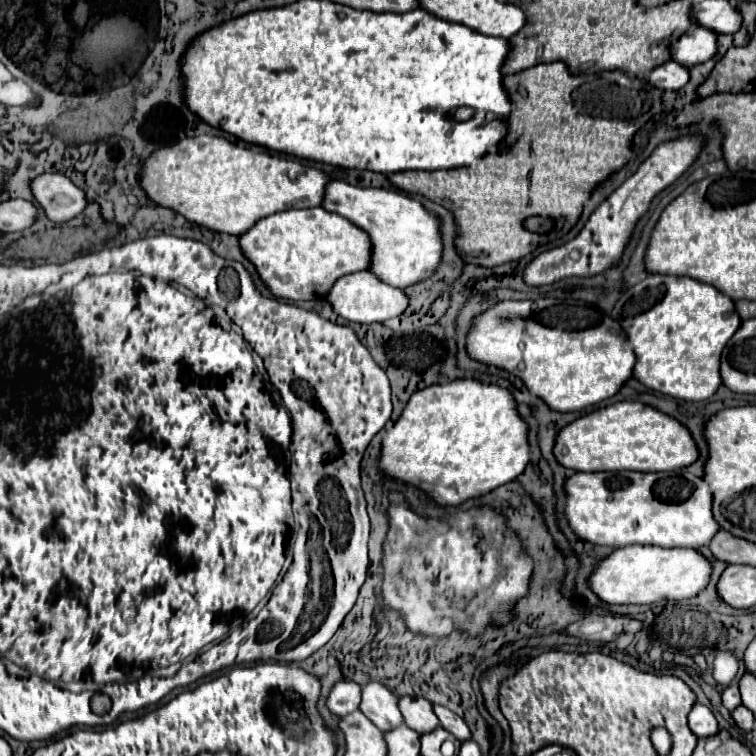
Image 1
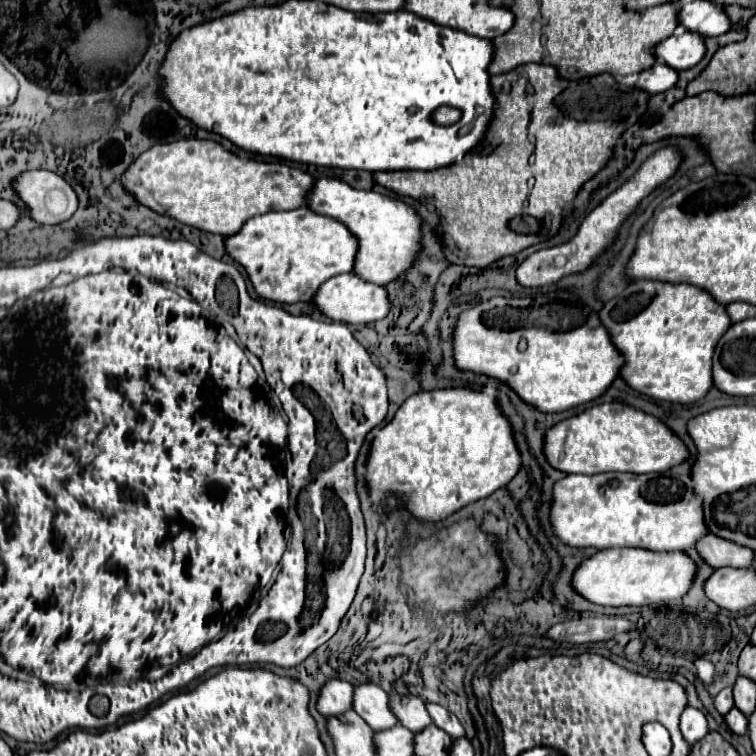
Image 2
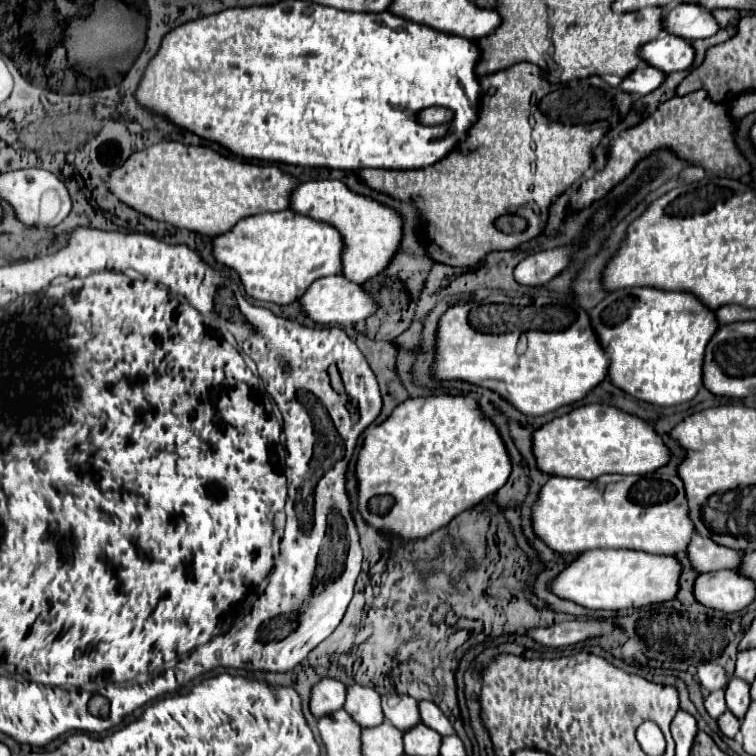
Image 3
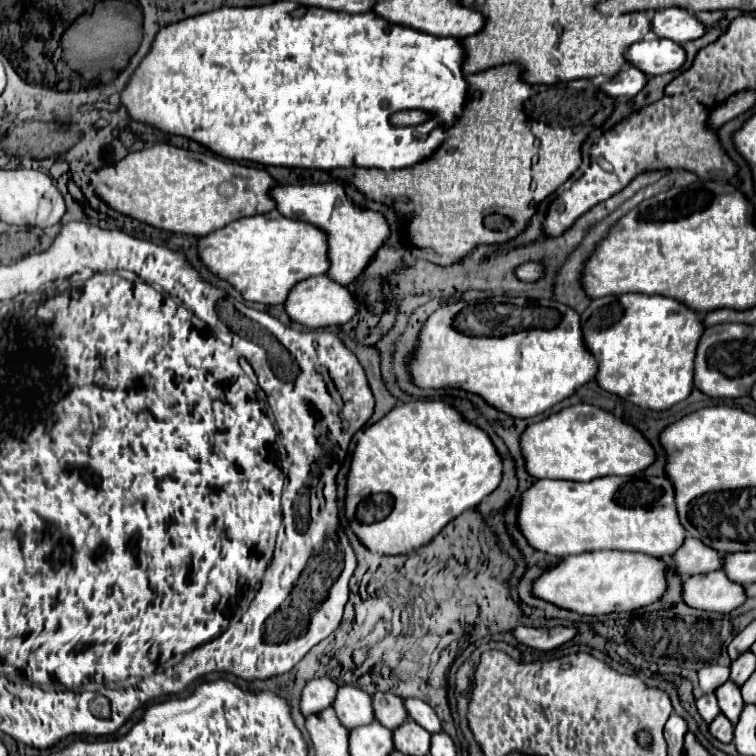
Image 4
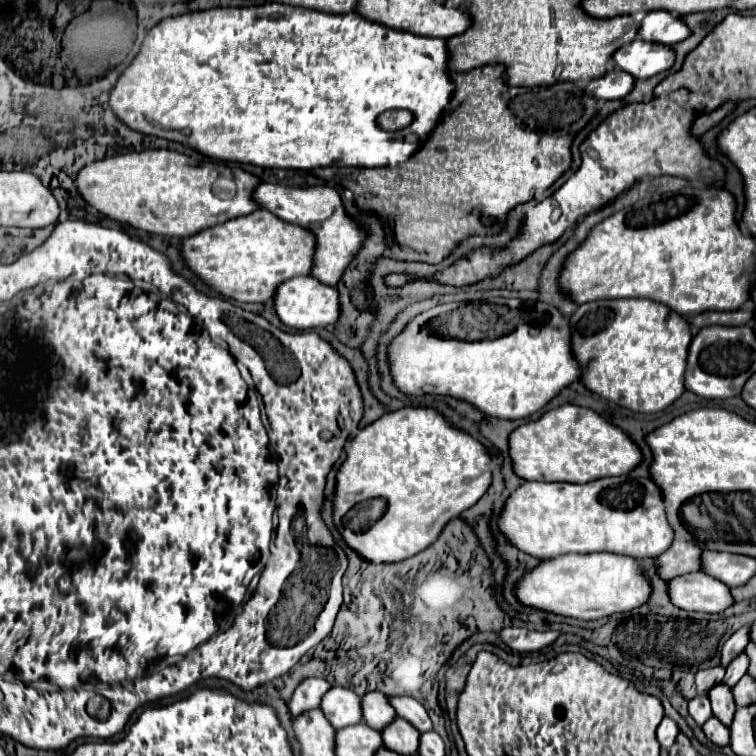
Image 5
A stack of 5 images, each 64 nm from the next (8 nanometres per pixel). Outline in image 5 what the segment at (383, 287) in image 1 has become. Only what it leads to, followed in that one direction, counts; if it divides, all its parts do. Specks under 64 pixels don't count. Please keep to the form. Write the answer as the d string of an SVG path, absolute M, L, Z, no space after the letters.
M298 276L288 282L284 282L274 298L276 304L276 314L280 320L290 326L296 324L300 330L312 330L312 328L326 328L330 324L336 324L342 314L342 304L340 304L340 292L336 286L322 284L320 280L312 276Z

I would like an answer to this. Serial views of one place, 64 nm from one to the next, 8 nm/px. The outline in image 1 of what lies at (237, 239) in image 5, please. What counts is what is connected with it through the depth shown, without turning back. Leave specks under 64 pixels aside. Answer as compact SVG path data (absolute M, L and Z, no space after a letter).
M322 206L266 216L240 236L240 246L274 296L288 300L328 296L328 288L340 276L372 266L372 240L368 240L368 234L350 224L348 218L336 216L336 212L328 212Z

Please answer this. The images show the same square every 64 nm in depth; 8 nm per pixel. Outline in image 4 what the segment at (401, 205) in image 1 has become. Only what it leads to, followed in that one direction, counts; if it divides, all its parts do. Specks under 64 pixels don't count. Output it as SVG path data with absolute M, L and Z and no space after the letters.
M338 182L278 186L272 190L272 198L276 200L278 210L284 216L310 222L328 234L328 244L330 244L328 256L332 260L328 276L340 284L350 284L358 280L364 268L368 268L370 262L376 258L376 252L386 244L392 232L384 214L354 204L346 196L342 184Z

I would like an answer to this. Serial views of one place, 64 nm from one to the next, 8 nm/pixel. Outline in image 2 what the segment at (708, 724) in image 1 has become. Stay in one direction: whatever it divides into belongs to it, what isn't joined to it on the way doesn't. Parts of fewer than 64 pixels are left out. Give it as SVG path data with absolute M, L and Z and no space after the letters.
M686 708L682 718L680 718L680 730L684 734L684 738L688 740L688 744L696 744L696 740L702 740L708 732L710 732L710 726L708 726L708 716L704 710L698 710L698 708Z

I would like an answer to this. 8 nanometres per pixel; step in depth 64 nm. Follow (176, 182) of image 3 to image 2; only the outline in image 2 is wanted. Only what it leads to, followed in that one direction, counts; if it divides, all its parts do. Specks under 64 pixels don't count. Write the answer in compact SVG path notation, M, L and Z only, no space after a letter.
M186 138L186 140L170 142L170 144L156 144L150 150L146 150L124 172L122 184L140 200L140 204L144 204L160 214L166 214L182 224L200 228L204 232L212 232L212 234L220 234L220 236L234 236L256 214L308 206L310 188L316 184L316 180L308 172L304 172L300 168L292 168L284 162L254 160L250 156L240 158L240 154L226 150L220 142Z

